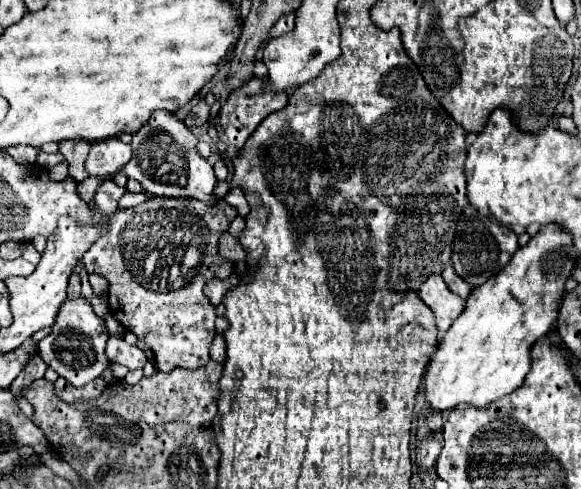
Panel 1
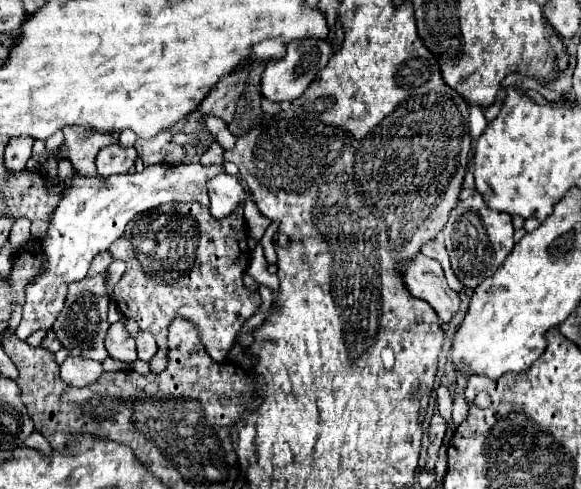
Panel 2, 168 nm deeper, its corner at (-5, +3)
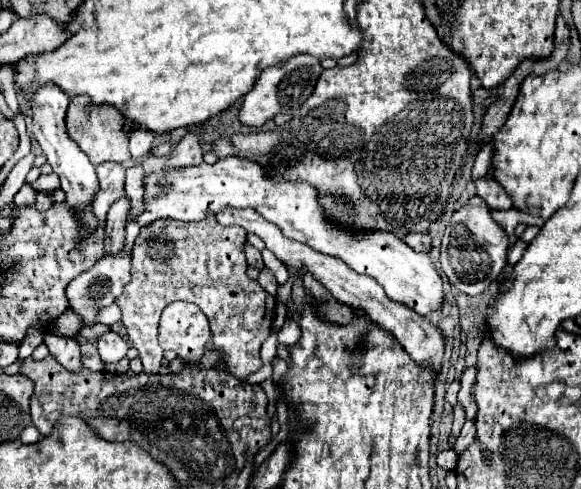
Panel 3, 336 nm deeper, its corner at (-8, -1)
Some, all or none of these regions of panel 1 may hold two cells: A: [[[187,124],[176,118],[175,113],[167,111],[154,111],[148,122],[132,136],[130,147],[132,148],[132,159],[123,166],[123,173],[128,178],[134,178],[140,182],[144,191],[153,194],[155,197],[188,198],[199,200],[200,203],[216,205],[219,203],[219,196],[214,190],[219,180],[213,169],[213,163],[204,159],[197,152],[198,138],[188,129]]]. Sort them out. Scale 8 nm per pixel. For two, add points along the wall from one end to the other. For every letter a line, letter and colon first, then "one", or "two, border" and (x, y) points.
A: one

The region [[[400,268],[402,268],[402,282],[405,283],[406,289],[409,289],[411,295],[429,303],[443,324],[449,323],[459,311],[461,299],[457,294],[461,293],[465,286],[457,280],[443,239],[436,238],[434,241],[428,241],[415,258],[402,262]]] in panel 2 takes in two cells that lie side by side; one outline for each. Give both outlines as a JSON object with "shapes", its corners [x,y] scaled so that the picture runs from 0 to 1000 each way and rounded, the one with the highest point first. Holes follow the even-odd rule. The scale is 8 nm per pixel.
{"shapes":[[[[750,487],[747,493],[737,493],[737,497],[725,507],[723,517],[756,536],[764,554],[768,575],[780,595],[793,599],[793,595],[800,591],[800,585],[793,581],[793,575],[787,573],[787,564],[780,554],[773,517],[769,507],[766,507],[766,499],[762,499],[762,489]]],[[[721,517],[692,536],[692,577],[711,607],[738,620],[761,661],[773,661],[790,636],[793,611],[768,575],[761,544]]]]}

